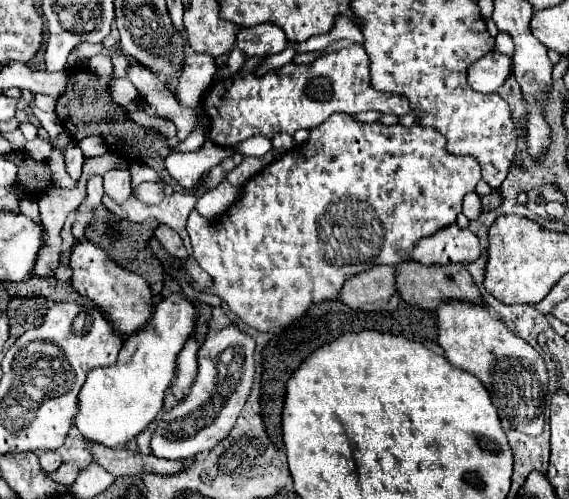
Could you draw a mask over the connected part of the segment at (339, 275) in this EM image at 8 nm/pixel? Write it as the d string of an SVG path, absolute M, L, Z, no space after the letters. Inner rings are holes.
M336 112L326 122L322 122L320 126L310 130L310 138L308 138L306 144L294 146L292 150L282 154L278 160L268 164L264 170L260 170L256 176L252 176L242 186L242 198L236 204L232 204L222 216L214 218L214 220L206 220L204 216L198 214L196 208L190 212L190 216L188 216L188 234L190 234L190 240L192 240L194 256L196 256L198 264L214 280L214 284L210 288L206 288L206 292L216 294L220 300L224 300L228 304L228 308L236 314L236 318L240 318L246 326L250 326L254 330L267 332L286 328L288 324L298 320L308 310L310 304L336 298L348 276L354 276L354 274L358 274L362 270L368 270L370 266L376 266L376 264L396 266L396 264L408 260L414 246L416 246L416 242L422 236L430 236L438 228L444 228L444 226L456 222L456 214L462 210L462 198L468 192L474 192L478 180L482 178L480 172L482 172L480 164L474 156L458 156L458 154L448 152L446 150L446 136L442 136L434 128L420 126L418 122L414 122L412 126L402 126L402 124L384 126L380 122L366 124L366 122L358 122L352 114L338 114Z

